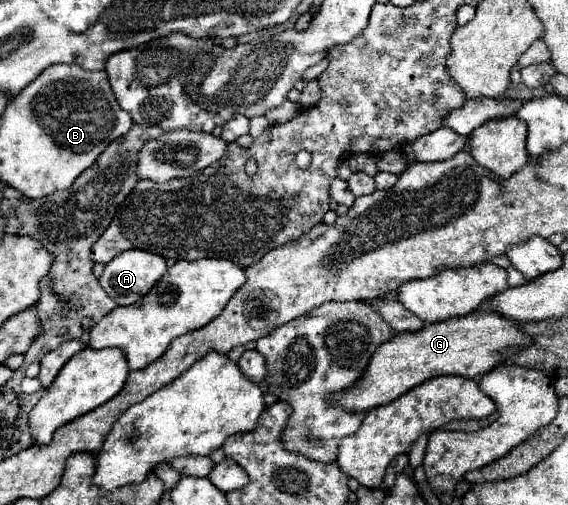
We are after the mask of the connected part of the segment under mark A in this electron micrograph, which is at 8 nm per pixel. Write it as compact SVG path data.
M126 250L114 262L108 262L100 286L118 306L130 306L146 296L166 274L166 260L152 252Z

